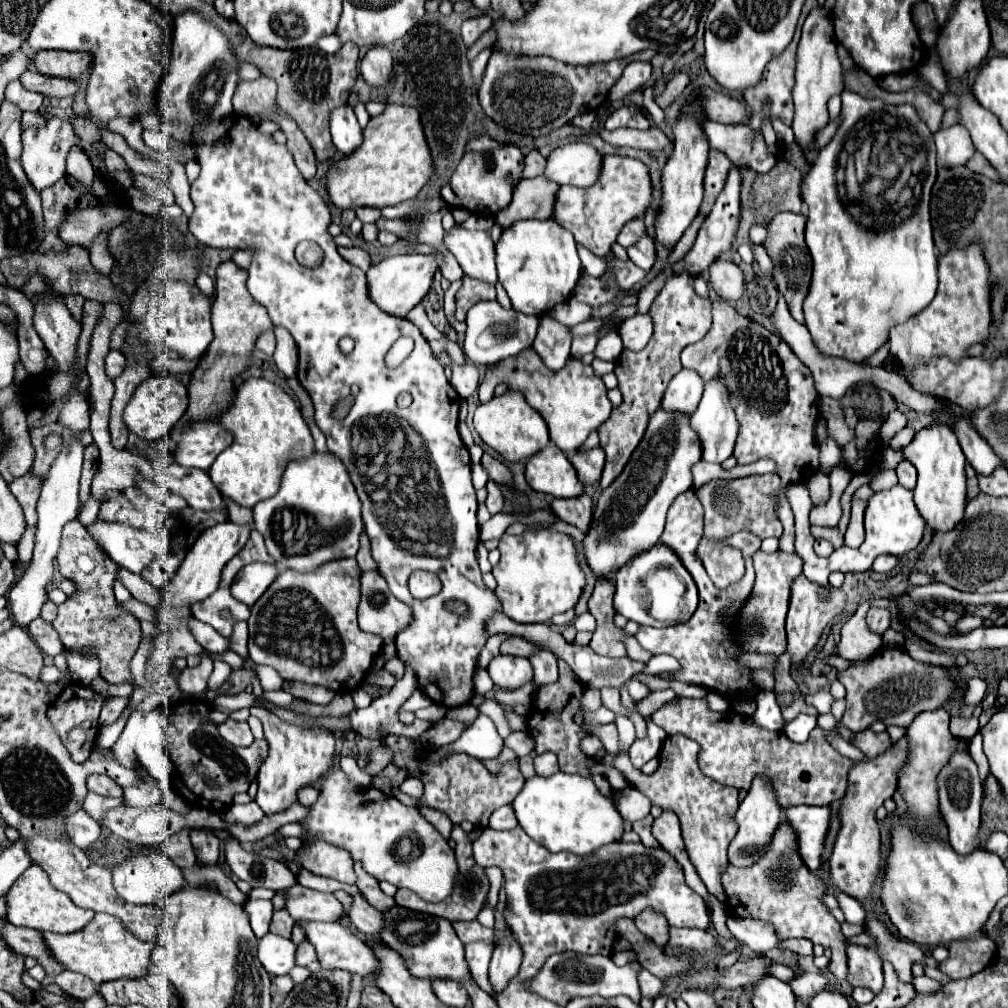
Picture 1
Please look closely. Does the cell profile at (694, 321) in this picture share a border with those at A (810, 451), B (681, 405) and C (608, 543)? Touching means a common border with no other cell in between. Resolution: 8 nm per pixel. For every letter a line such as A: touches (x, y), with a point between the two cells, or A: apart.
A: touches (700, 339)
B: touches (667, 385)
C: touches (633, 450)

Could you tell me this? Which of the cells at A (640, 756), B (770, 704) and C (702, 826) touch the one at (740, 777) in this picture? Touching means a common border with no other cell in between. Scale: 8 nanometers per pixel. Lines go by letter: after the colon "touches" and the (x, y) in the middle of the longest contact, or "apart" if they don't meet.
A: touches (660, 726)
B: touches (764, 727)
C: touches (698, 763)

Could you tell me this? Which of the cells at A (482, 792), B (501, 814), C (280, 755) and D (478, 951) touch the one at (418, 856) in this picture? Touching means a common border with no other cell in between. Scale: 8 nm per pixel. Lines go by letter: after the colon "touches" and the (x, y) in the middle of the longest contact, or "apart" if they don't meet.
A: touches (403, 803)
B: apart
C: touches (325, 774)
D: apart

